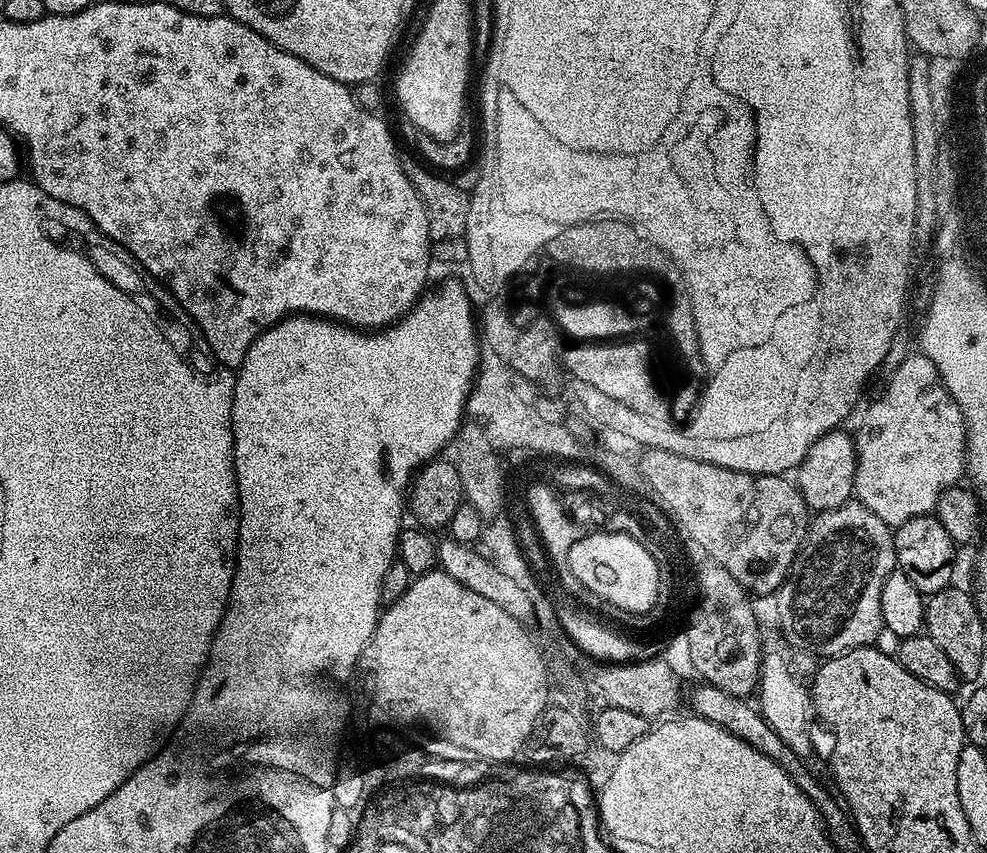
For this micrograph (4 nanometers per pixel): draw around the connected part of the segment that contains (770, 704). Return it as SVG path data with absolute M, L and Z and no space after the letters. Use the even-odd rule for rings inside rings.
M780 652L763 653L760 662L760 679L758 687L758 707L760 713L774 726L774 731L794 754L801 758L808 758L812 752L812 728L808 723L814 720L812 694L809 685L793 671L790 660Z

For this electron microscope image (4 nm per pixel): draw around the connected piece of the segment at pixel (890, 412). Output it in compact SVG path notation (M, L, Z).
M925 356L900 368L884 400L858 424L854 439L855 499L889 526L935 513L940 495L965 479L968 428L934 362Z

